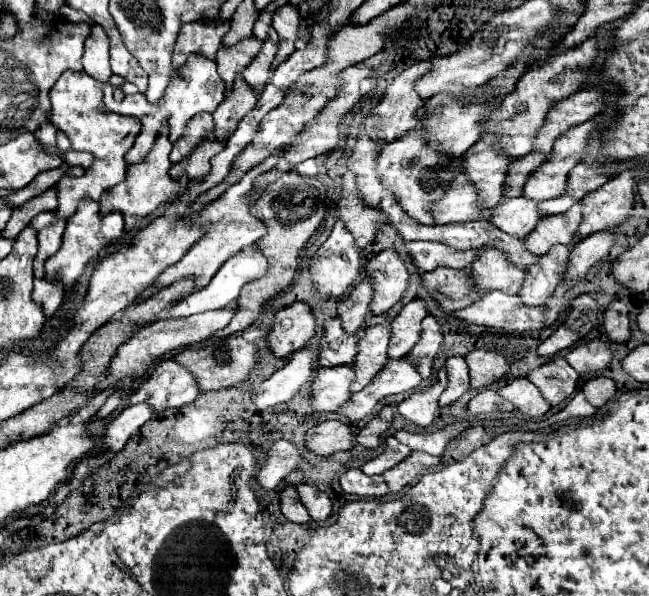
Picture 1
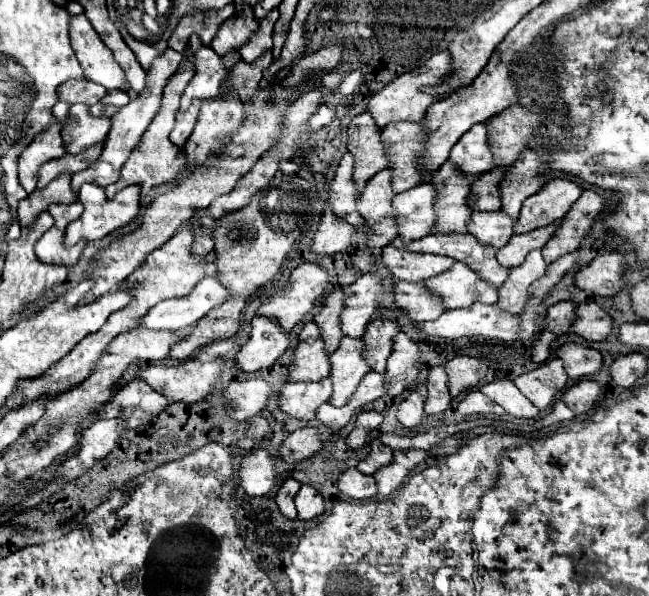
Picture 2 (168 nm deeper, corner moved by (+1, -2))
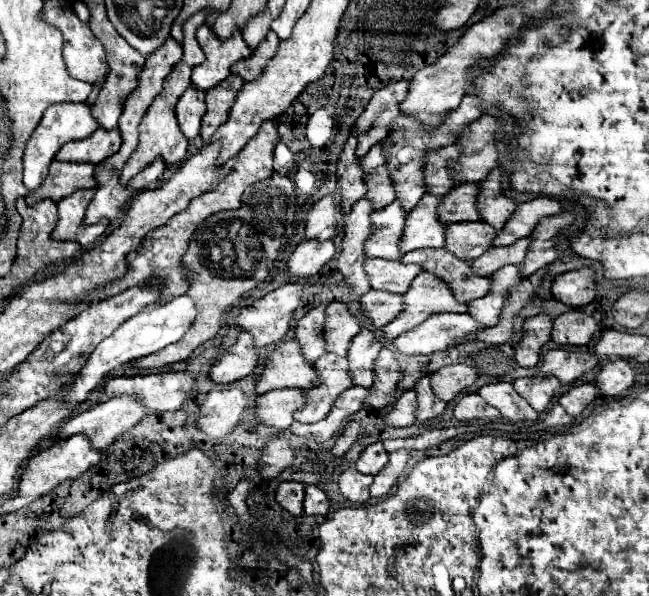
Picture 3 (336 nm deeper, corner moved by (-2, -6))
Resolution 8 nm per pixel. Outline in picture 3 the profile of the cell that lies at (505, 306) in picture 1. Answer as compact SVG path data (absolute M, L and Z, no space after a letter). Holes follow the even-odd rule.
M436 313L422 321L418 327L398 335L392 343L402 355L430 355L444 351L448 341L464 337L480 329L466 313Z

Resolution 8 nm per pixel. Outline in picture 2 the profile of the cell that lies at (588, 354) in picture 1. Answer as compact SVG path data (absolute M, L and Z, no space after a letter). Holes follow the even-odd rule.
M565 343L557 349L557 355L563 359L565 371L571 379L591 377L603 367L603 357L597 349L581 343Z

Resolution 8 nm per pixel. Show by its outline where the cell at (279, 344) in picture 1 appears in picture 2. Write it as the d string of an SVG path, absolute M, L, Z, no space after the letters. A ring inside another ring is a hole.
M257 315L251 321L253 331L249 341L237 353L237 365L241 371L259 371L273 367L275 361L291 347L289 333L273 317Z

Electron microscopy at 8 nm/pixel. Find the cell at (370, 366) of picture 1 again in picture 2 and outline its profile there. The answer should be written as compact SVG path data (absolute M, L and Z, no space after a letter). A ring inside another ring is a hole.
M343 337L341 347L333 353L333 371L329 373L333 379L333 403L335 407L345 405L353 393L357 391L363 375L371 371L367 359L365 359L365 341L363 337Z

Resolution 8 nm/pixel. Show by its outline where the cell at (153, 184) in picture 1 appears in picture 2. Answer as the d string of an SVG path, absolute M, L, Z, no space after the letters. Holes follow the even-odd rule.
M185 69L181 71L179 75L171 77L167 87L165 87L165 93L163 93L163 103L161 103L161 109L159 113L153 117L153 121L149 123L145 135L141 137L139 145L133 149L133 155L127 159L127 163L123 165L121 169L121 177L117 183L109 185L105 189L107 197L113 197L117 191L121 191L123 187L129 187L129 185L137 185L141 187L141 197L145 197L153 187L159 187L163 183L171 183L179 177L185 177L187 175L187 167L185 163L177 163L177 155L179 155L179 147L173 147L173 143L169 141L169 133L173 131L173 125L175 125L175 113L179 111L179 99L183 95L183 89L187 87L189 79L191 79L193 71Z

